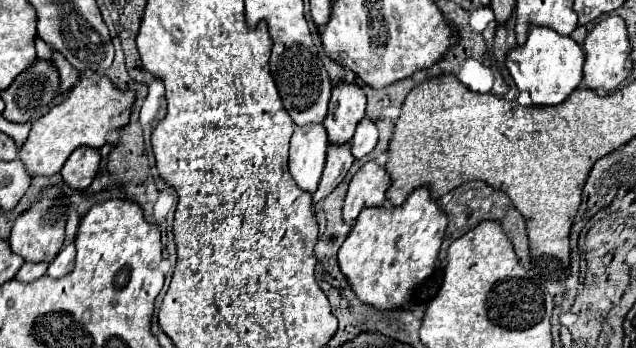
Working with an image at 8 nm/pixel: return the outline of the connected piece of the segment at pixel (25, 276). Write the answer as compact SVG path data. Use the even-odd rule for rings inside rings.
M24 263L20 273L16 275L16 279L22 283L32 283L32 281L40 279L46 273L46 269L48 269L46 263Z

